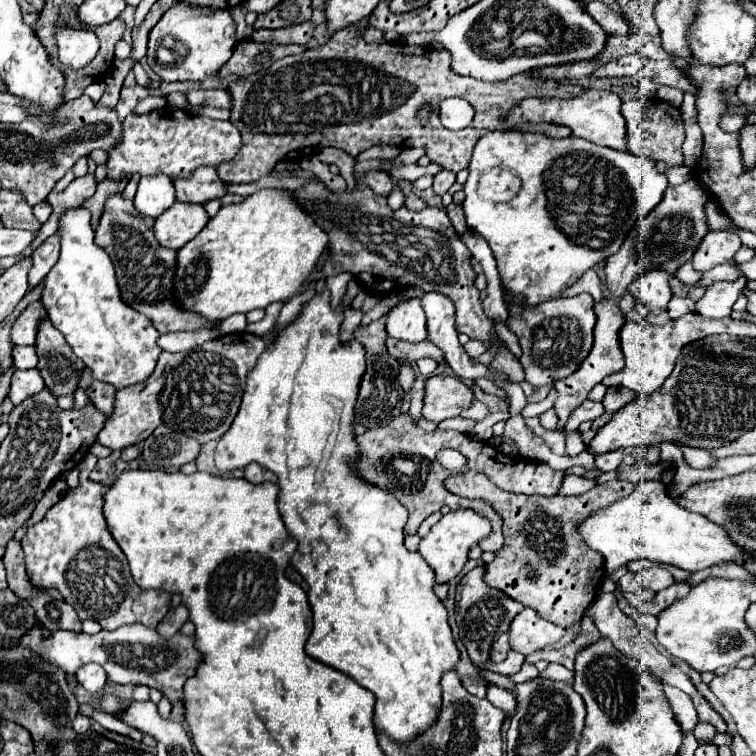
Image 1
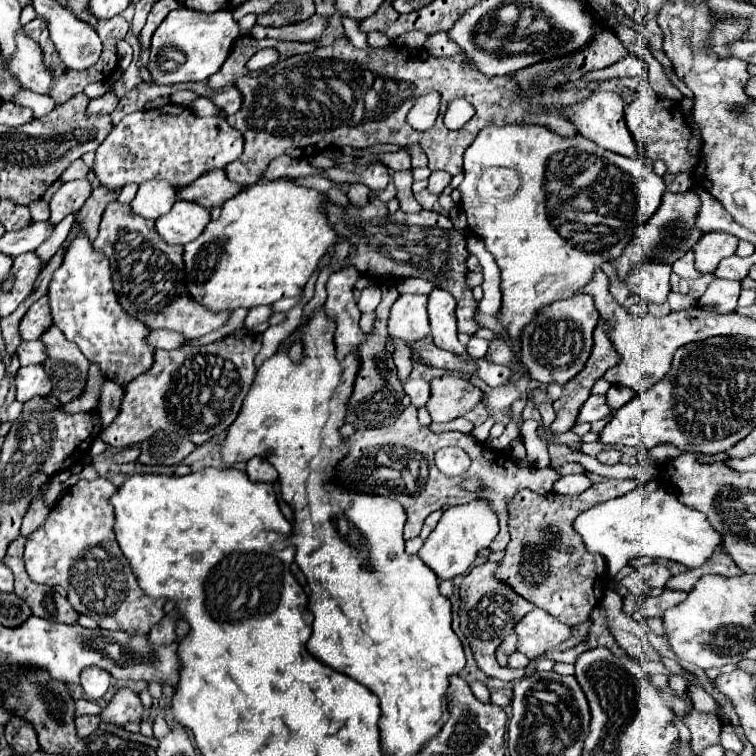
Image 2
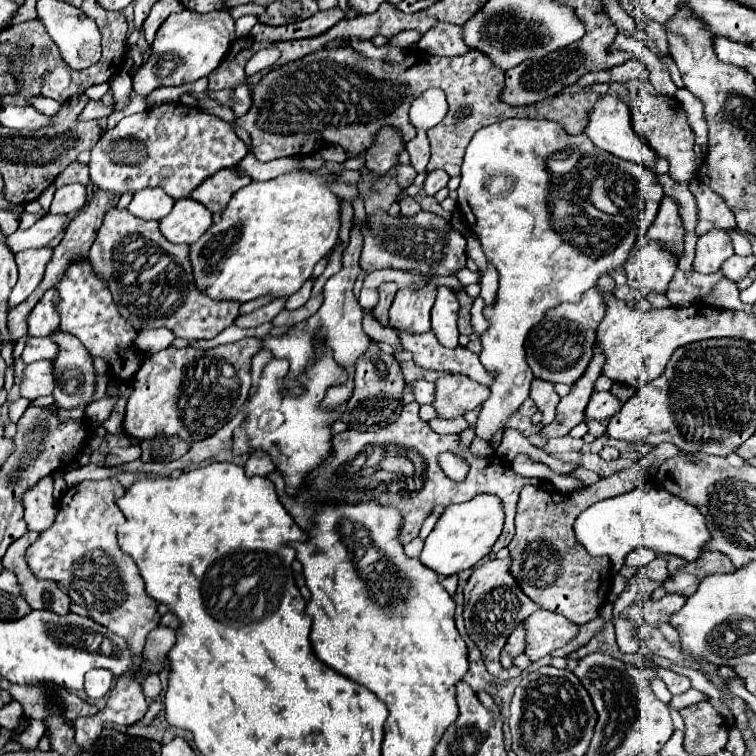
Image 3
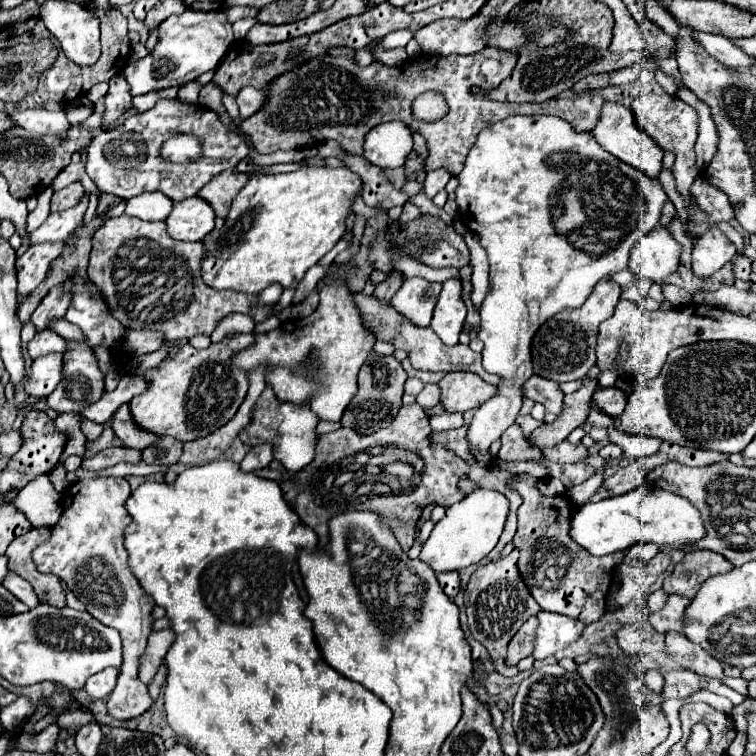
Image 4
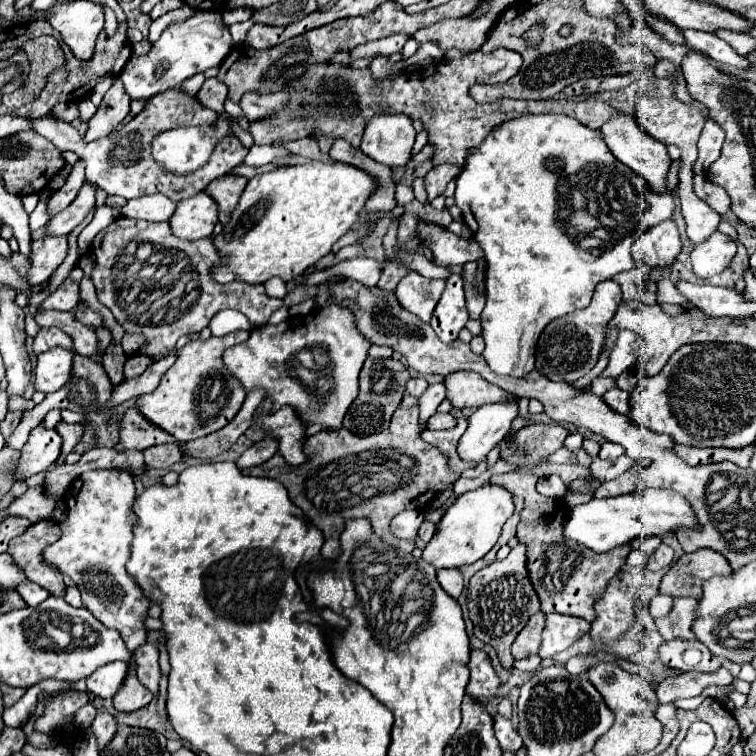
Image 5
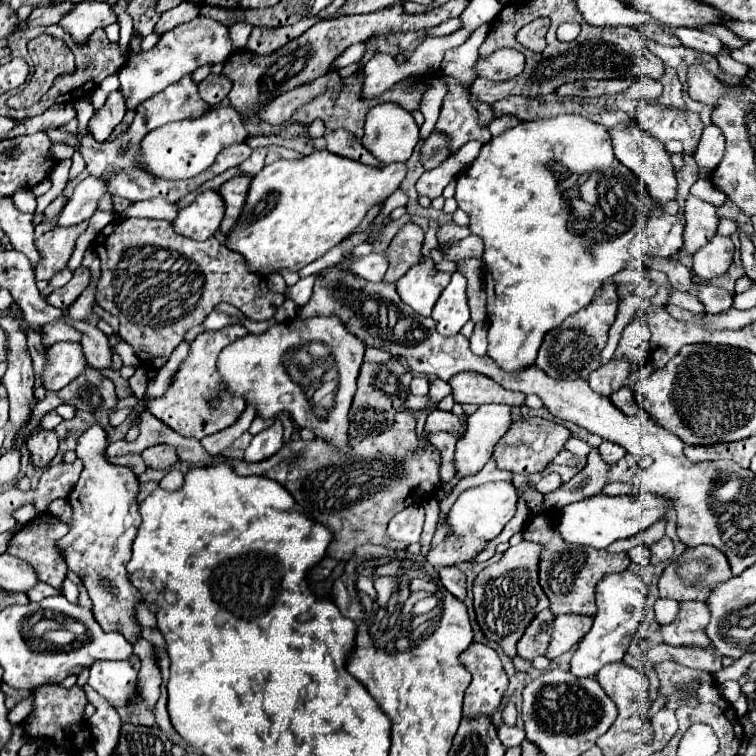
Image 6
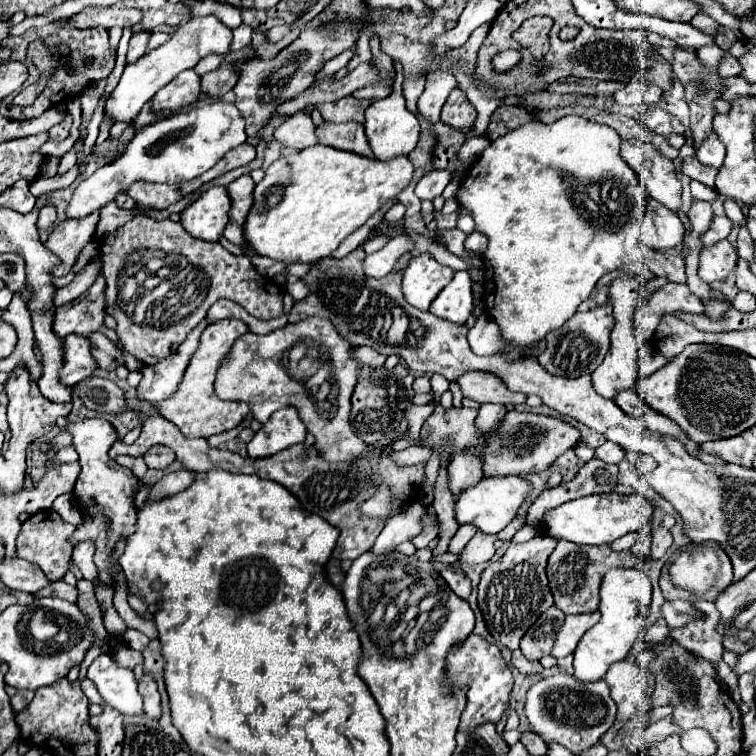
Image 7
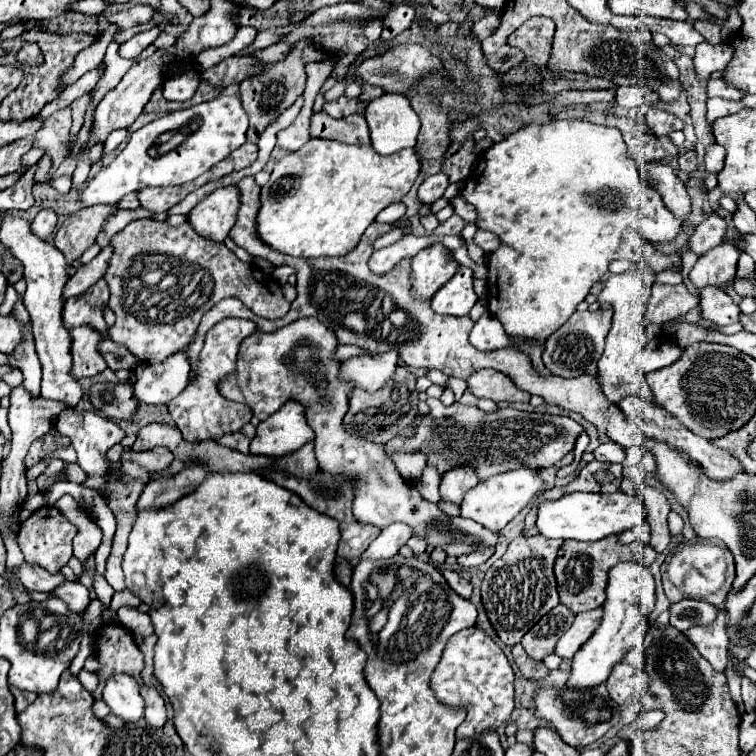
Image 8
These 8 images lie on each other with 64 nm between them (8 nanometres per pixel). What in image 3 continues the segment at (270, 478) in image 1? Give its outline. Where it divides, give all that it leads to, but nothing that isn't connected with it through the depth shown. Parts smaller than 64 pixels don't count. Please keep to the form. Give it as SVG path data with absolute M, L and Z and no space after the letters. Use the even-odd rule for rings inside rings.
M252 452L246 466L244 466L246 474L248 476L268 476L270 472L274 472L274 464L272 460L268 458L268 454L262 454L262 452Z

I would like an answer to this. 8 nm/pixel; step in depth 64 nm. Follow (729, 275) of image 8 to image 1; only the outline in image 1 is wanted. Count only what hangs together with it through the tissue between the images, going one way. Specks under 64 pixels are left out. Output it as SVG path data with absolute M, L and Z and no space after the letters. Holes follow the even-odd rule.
M710 230L702 238L702 242L692 258L692 264L696 270L706 272L718 264L732 260L732 256L740 250L740 246L742 244L740 244L738 234L728 232L728 230Z

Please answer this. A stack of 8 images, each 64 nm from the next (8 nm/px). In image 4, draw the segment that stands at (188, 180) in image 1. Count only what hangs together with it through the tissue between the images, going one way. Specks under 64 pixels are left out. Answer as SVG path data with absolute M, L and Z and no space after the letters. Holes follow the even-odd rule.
M236 168L232 170L224 170L220 172L216 178L212 178L212 182L208 182L196 196L200 196L204 202L208 202L216 216L226 218L232 198L240 192L240 188L250 180L248 174L240 174Z

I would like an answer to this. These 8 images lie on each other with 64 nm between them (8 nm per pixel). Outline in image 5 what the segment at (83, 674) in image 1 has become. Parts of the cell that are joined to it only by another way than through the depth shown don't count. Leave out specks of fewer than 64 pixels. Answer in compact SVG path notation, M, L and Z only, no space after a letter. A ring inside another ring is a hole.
M112 662L108 666L102 666L86 680L88 692L100 698L112 698L112 694L116 694L116 690L120 688L120 682L124 682L126 672L128 672L126 662Z

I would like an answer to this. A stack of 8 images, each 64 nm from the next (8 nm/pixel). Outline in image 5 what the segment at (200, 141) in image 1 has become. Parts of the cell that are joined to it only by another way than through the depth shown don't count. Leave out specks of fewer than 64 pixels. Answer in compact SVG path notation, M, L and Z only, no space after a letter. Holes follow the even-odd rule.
M178 88L166 90L166 92L150 98L144 112L140 112L138 116L134 116L130 122L124 124L124 132L116 130L116 132L108 134L106 138L98 138L82 148L78 148L78 130L72 124L60 120L58 116L46 114L46 116L38 116L38 118L30 118L30 120L32 120L34 132L56 142L56 146L60 146L60 150L76 152L86 162L86 180L100 186L106 194L116 194L126 200L138 198L142 194L156 194L156 192L168 196L174 202L190 198L190 196L202 192L214 178L228 174L234 166L240 166L248 154L248 148L244 148L236 136L226 136L216 144L208 164L196 172L170 174L168 170L158 166L158 162L150 154L150 144L152 144L154 136L158 136L160 132L164 132L168 128L208 126L208 122L216 122L214 110L208 110L196 98L186 96Z

